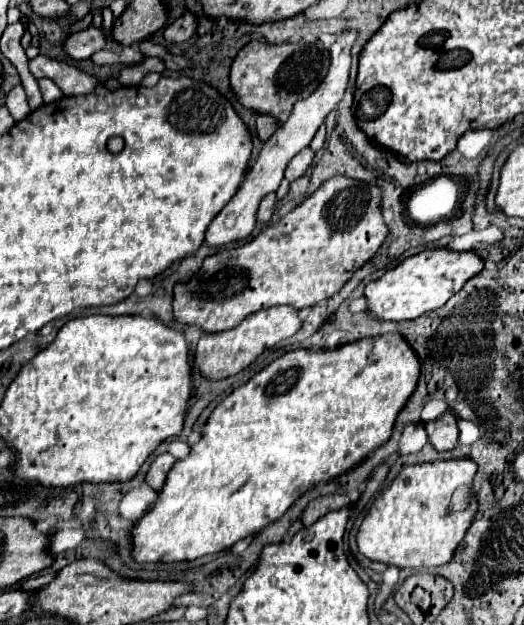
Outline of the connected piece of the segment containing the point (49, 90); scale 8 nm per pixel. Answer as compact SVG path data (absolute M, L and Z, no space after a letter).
M38 79L38 84L45 104L56 102L63 97L63 92L51 79Z

